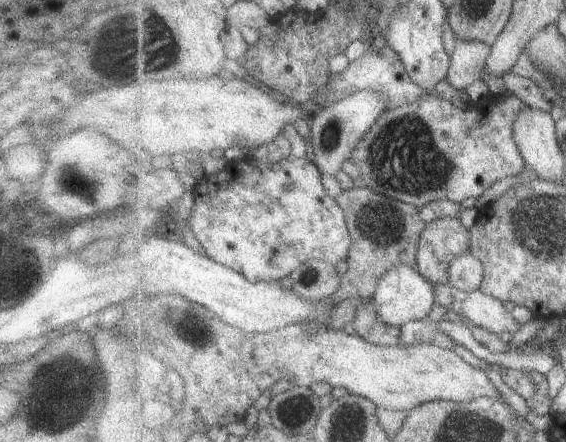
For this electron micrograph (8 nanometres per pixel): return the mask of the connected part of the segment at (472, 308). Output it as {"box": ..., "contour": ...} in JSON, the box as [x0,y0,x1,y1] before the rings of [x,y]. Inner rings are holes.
{"box":[435,285,522,334],"contour":[[[435,285],[435,299],[449,311],[455,312],[462,319],[490,332],[504,331],[514,334],[522,323],[516,322],[504,302],[477,291],[463,291],[446,285]]]}

